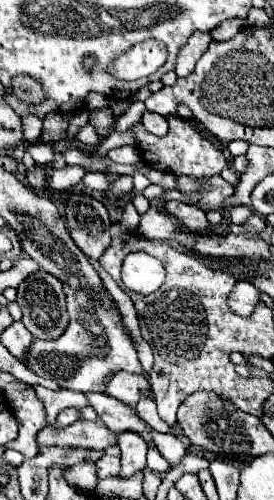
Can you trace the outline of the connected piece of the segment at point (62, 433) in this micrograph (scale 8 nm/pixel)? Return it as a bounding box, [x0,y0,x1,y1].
[37,419,117,449]

